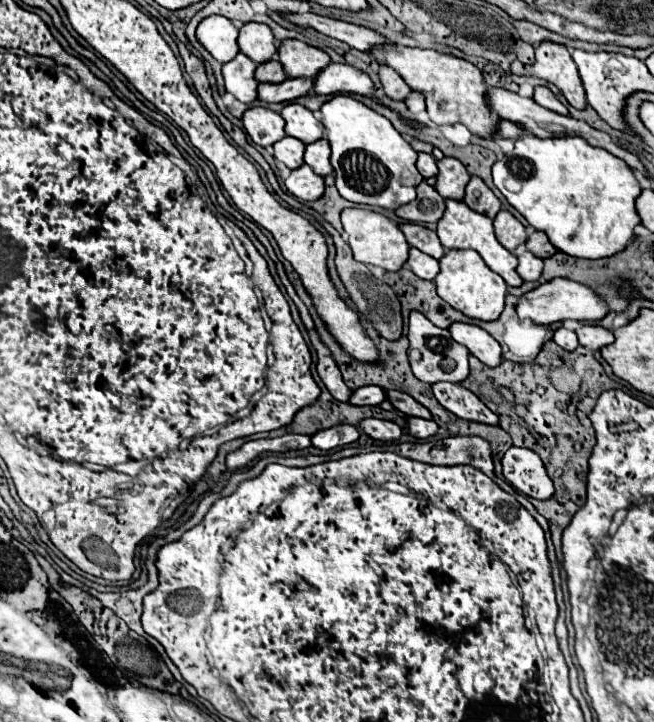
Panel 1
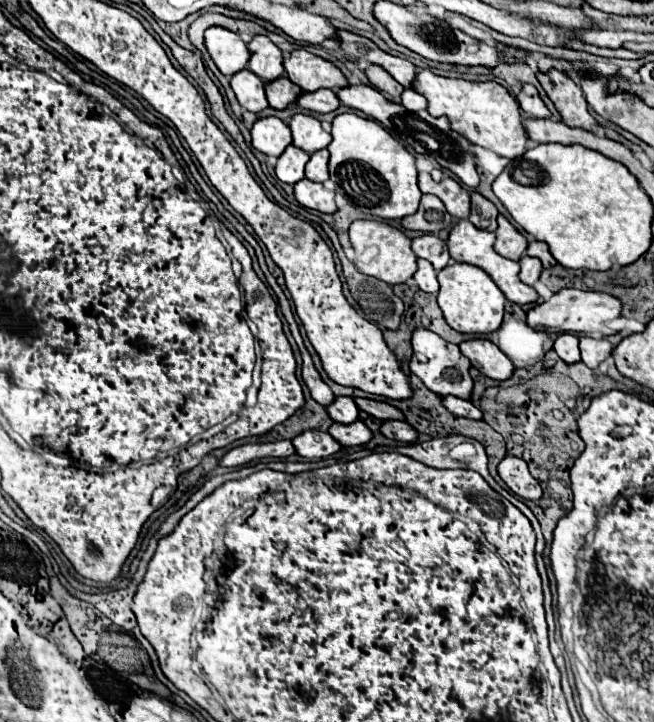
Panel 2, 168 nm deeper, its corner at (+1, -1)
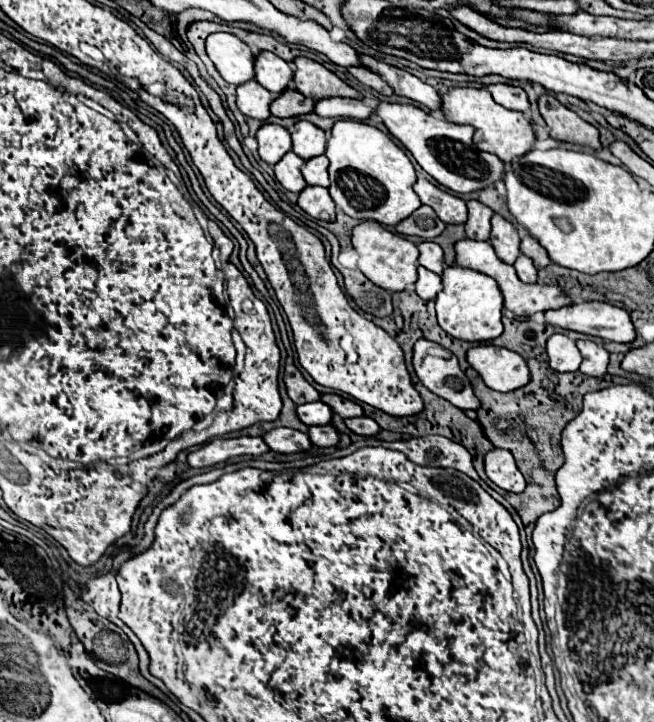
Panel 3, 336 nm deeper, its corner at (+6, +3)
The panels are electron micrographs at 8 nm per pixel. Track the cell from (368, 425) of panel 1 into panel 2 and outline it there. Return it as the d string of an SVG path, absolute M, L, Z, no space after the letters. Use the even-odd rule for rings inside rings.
M360 419L350 423L350 425L342 425L342 423L334 423L330 427L332 437L336 437L336 441L340 441L344 447L348 445L366 445L368 441L374 439L374 433L368 425L364 425Z

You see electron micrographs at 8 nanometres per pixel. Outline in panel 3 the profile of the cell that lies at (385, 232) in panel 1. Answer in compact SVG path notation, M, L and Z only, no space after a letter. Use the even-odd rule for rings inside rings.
M363 221L353 229L351 241L353 241L353 247L357 249L357 253L361 255L359 271L363 271L365 277L369 277L369 281L373 281L377 287L391 291L391 293L397 293L397 291L403 291L407 285L417 281L419 249L403 235L391 233L379 223Z

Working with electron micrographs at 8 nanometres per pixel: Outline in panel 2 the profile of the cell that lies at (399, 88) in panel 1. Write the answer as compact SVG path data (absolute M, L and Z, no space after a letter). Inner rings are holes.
M368 65L368 67L364 69L364 73L366 73L366 77L370 79L370 83L372 83L378 91L388 93L390 97L400 97L400 95L402 95L404 87L402 87L392 75L388 75L380 65Z

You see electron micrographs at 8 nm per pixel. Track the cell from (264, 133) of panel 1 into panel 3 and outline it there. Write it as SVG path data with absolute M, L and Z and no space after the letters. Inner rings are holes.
M265 123L257 131L257 141L259 141L259 157L269 165L277 165L281 161L281 157L287 151L291 151L289 131L279 125Z

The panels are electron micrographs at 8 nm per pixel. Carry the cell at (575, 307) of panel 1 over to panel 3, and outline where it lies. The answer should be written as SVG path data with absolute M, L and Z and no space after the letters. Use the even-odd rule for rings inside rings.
M585 301L555 311L551 309L545 313L545 321L553 327L587 333L615 343L633 343L637 337L633 321L625 309L599 301Z

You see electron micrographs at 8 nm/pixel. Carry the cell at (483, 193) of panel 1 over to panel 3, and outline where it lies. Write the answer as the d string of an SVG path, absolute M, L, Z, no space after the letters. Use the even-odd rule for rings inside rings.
M467 201L467 207L469 207L469 219L465 223L467 237L471 237L473 241L489 241L493 209L485 207L479 201Z

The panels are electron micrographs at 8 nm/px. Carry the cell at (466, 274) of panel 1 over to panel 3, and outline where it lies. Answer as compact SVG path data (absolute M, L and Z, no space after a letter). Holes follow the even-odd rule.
M451 265L443 271L443 291L437 295L437 321L439 325L453 335L455 339L469 341L469 343L485 343L493 341L503 333L503 323L501 323L501 311L503 311L503 295L499 293L497 281L469 271L459 265Z

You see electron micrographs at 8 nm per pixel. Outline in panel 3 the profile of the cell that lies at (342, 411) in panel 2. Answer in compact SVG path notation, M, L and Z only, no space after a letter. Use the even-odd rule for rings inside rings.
M321 401L297 405L295 413L297 413L297 419L305 425L327 425L333 417L331 409L327 409L327 405L323 405Z

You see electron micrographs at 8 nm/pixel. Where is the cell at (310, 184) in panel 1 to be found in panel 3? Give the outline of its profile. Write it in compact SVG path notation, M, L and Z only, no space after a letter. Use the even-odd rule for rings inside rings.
M305 187L299 193L299 207L309 213L313 219L321 221L335 221L337 209L329 191L325 187Z

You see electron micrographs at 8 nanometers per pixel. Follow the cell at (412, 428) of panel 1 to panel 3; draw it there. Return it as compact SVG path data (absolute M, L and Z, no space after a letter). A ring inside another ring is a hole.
M353 417L353 419L347 419L345 425L349 431L353 431L357 435L365 435L365 437L375 435L379 431L379 425L369 417Z

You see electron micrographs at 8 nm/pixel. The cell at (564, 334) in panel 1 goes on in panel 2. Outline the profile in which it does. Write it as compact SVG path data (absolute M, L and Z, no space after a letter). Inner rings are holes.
M560 333L554 341L554 351L564 359L566 363L576 363L580 361L580 351L578 351L578 337L572 333Z

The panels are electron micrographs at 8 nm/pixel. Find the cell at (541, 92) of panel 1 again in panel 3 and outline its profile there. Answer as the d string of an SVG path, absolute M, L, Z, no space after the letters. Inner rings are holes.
M487 85L485 87L493 101L503 105L505 109L515 109L515 111L529 111L529 101L527 101L527 93L521 87L511 87L511 85Z

